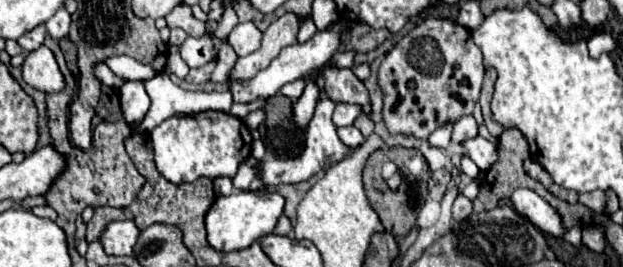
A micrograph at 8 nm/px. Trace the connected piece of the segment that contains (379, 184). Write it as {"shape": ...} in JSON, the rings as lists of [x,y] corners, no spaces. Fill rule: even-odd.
{"shape":[[[389,147],[389,149],[377,149],[365,163],[365,169],[363,169],[363,181],[367,185],[367,197],[369,197],[369,203],[371,207],[377,211],[383,227],[387,233],[391,235],[407,235],[413,227],[415,227],[415,219],[429,195],[427,191],[427,181],[429,181],[429,169],[423,167],[423,173],[419,177],[415,177],[411,171],[409,171],[409,161],[411,157],[415,157],[419,151],[417,149],[403,149],[403,147]],[[383,161],[393,161],[397,163],[399,167],[399,173],[403,175],[403,183],[397,191],[393,191],[385,179],[381,177],[381,167],[383,167]]]}

